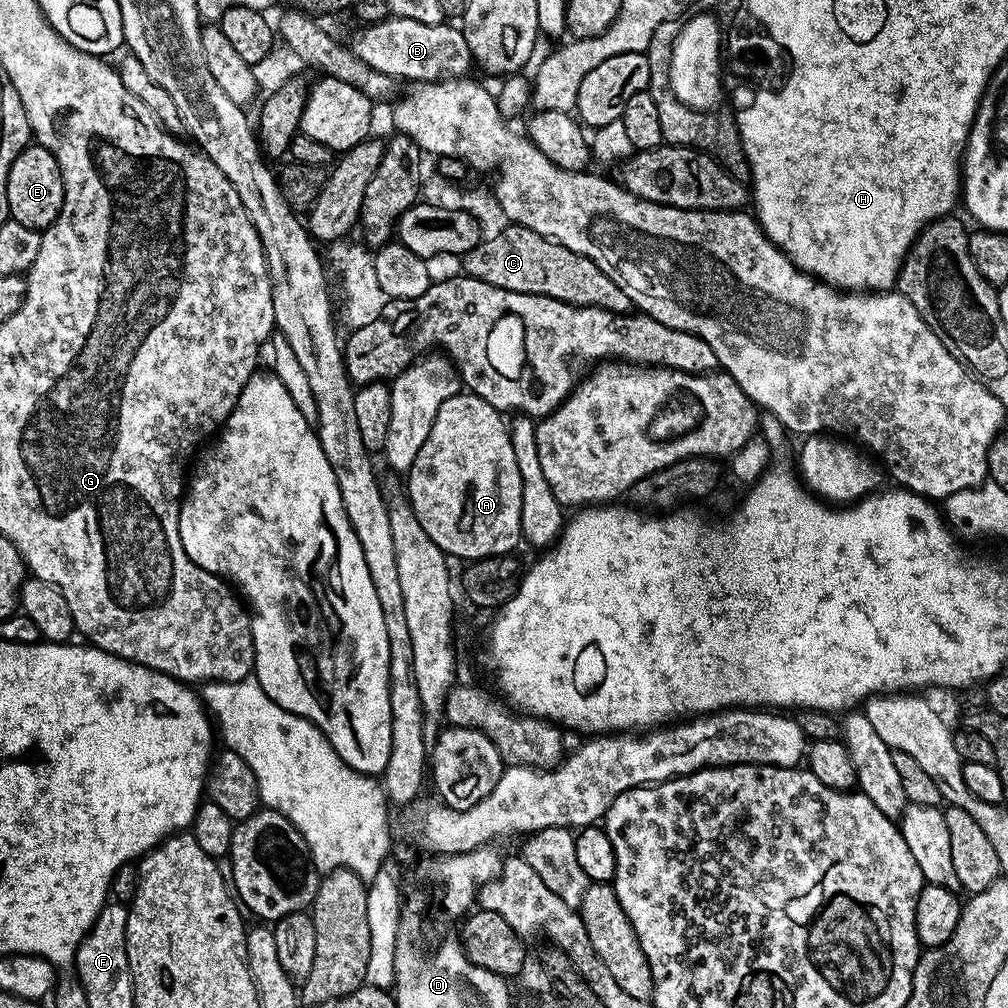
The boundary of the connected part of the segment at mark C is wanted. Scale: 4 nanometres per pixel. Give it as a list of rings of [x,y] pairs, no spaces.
[[[510,223],[505,232],[498,235],[498,238],[489,241],[481,239],[479,244],[475,244],[470,251],[464,253],[462,263],[464,263],[463,275],[473,276],[482,282],[490,282],[490,286],[502,290],[514,290],[518,294],[549,296],[558,298],[567,304],[605,308],[611,312],[632,312],[634,308],[632,300],[626,298],[626,294],[622,294],[622,289],[614,283],[614,278],[610,278],[602,270],[598,270],[598,266],[594,262],[590,262],[590,258],[586,258],[554,240],[548,240],[534,230],[523,228],[520,224]]]

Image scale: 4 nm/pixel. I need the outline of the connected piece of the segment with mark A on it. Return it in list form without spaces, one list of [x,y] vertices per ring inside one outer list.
[[[464,390],[459,394],[446,398],[442,406],[438,406],[438,418],[434,418],[434,426],[430,426],[430,434],[426,442],[422,442],[422,450],[418,450],[418,458],[414,458],[414,466],[406,473],[408,480],[408,493],[406,499],[411,504],[418,522],[422,522],[422,530],[430,534],[430,538],[449,557],[457,556],[460,562],[484,560],[487,556],[507,557],[507,552],[515,550],[522,544],[520,531],[522,530],[522,474],[518,474],[518,462],[514,459],[514,446],[510,442],[510,428],[504,420],[505,417],[490,402],[473,396],[471,392]]]

